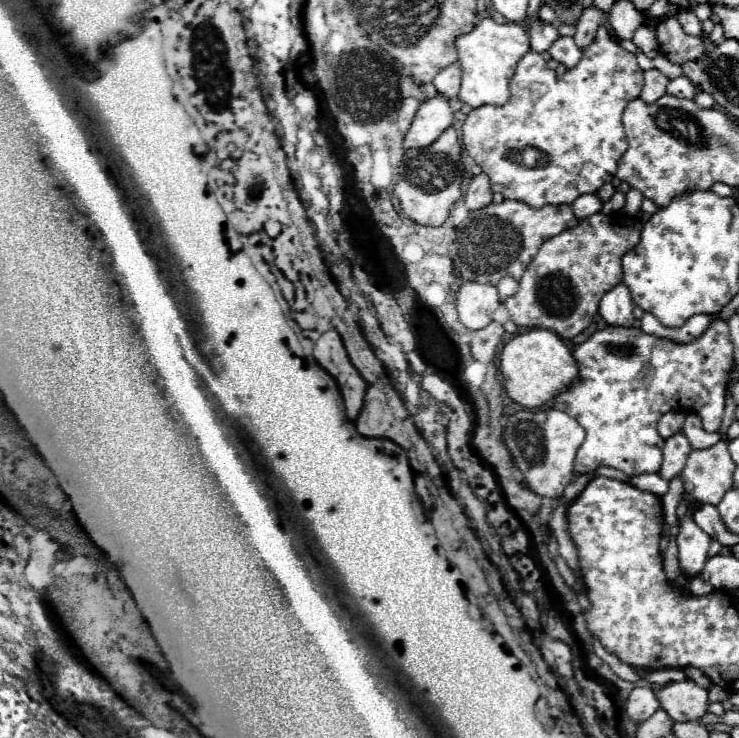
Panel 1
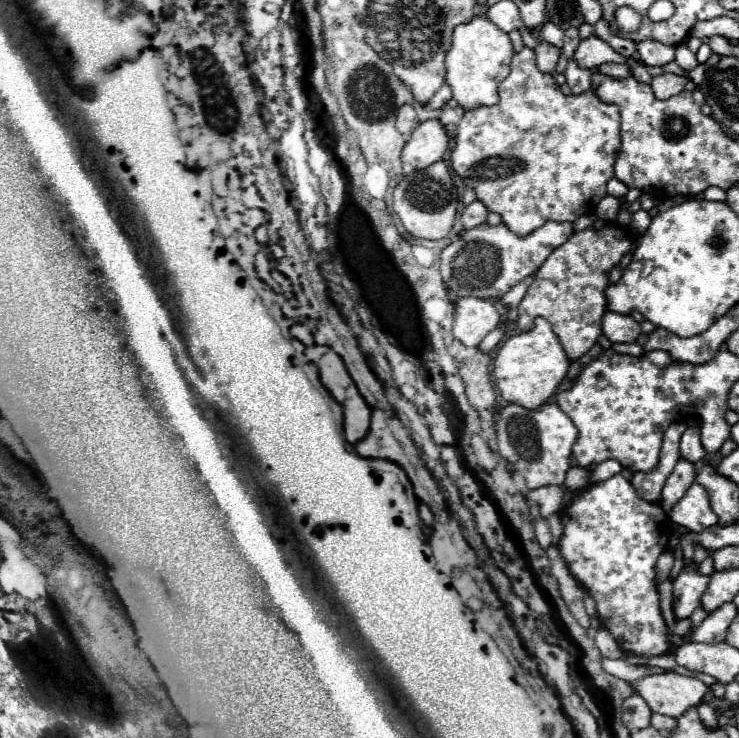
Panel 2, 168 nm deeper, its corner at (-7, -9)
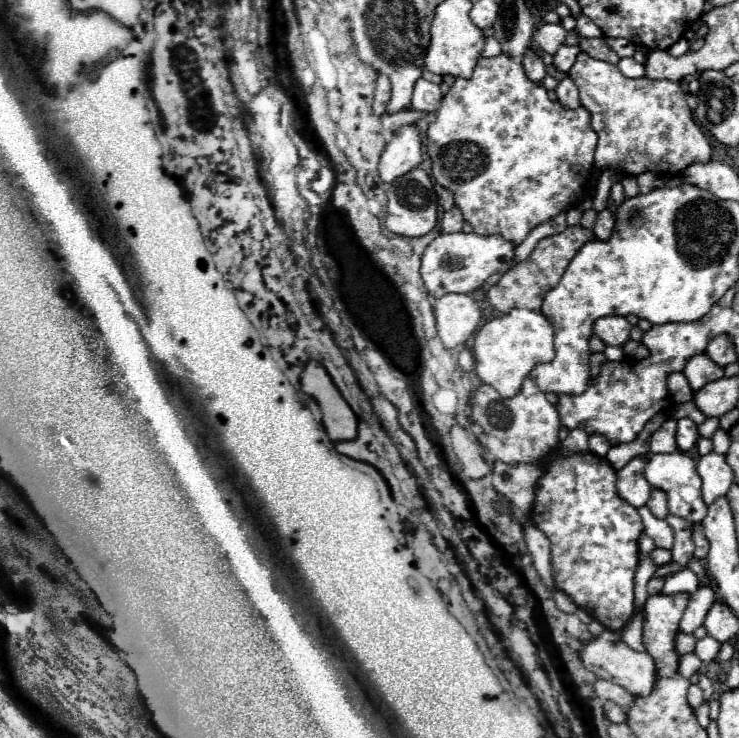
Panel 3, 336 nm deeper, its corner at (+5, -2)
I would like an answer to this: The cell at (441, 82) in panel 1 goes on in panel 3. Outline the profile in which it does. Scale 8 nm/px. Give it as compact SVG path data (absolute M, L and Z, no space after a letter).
M420 78L420 80L416 82L410 108L422 110L422 112L436 112L438 106L440 106L440 100L442 100L440 86L434 84L434 82L428 82L428 80L424 80L424 78Z

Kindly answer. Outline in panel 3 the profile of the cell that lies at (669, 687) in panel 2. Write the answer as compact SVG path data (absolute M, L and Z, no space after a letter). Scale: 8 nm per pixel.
M604 630L594 642L586 642L586 646L582 648L582 662L588 670L592 670L598 678L604 678L608 682L614 682L618 686L622 686L624 690L628 690L632 696L648 696L652 694L658 674L656 674L656 662L650 654L642 654L642 652L634 652L630 650L622 638L620 632L612 632L612 630Z

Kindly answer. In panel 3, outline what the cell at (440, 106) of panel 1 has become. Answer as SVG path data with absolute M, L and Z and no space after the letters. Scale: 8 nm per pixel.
M414 124L402 126L394 132L392 140L388 142L378 172L384 182L392 182L400 174L416 168L422 162L422 134Z

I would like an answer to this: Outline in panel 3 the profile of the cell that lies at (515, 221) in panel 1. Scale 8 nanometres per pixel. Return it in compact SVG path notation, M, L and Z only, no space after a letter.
M452 232L436 236L422 256L422 280L428 294L440 298L450 292L472 294L480 288L492 274L504 274L512 266L514 244L498 234L478 236L476 232Z

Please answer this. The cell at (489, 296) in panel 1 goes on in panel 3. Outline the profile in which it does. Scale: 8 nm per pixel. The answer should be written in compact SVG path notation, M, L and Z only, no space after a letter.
M446 294L434 302L438 336L446 348L462 346L478 328L482 312L470 294Z

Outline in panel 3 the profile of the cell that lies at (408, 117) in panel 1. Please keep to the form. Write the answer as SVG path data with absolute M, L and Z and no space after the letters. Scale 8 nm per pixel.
M384 74L378 76L376 80L376 96L374 96L374 114L376 116L382 116L386 114L386 108L388 108L388 102L390 102L390 82Z

